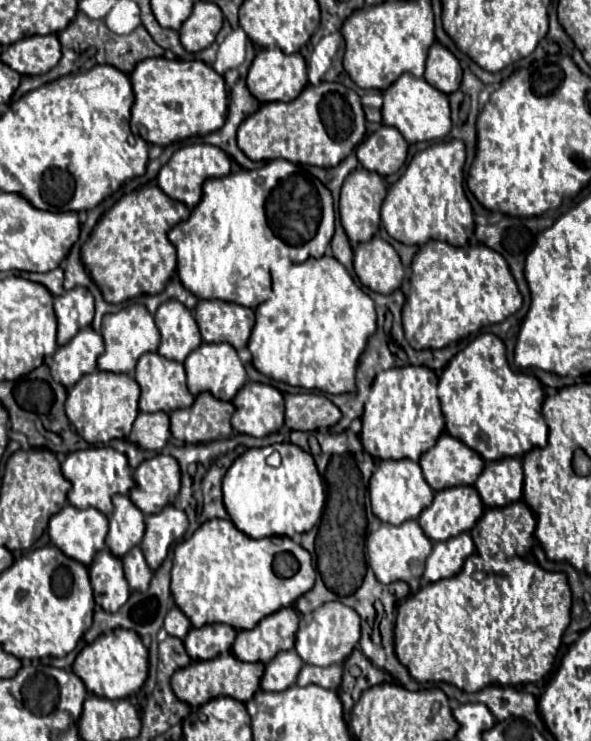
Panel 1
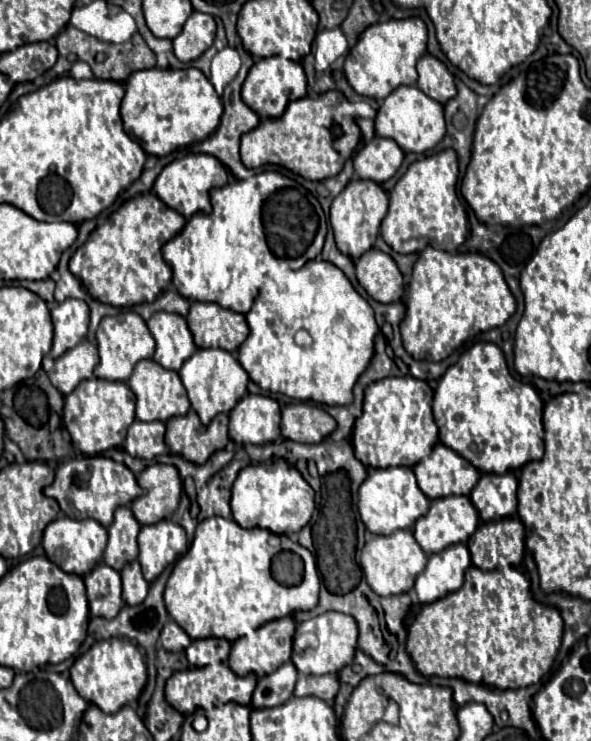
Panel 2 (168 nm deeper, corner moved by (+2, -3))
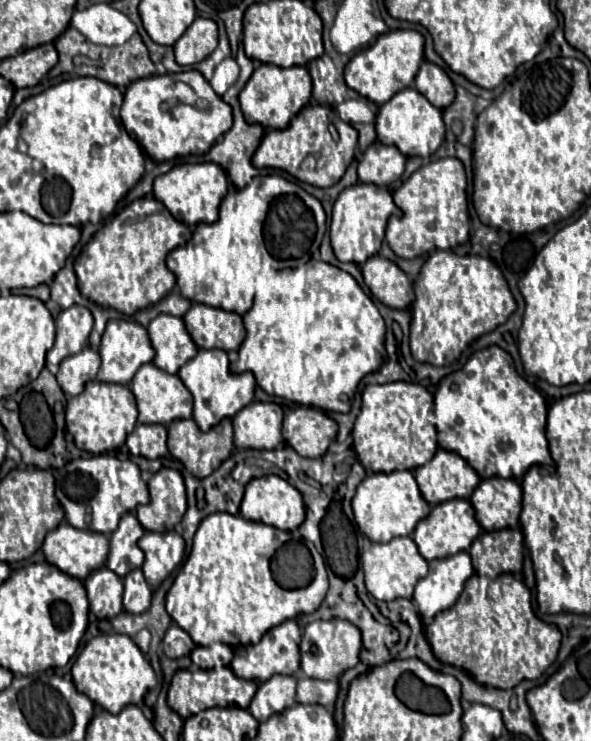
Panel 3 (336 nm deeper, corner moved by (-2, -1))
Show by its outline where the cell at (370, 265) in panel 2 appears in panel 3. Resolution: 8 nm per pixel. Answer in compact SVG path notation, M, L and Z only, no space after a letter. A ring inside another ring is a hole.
M373 255L361 265L365 285L383 305L391 309L409 309L413 303L413 285L407 275L389 259Z

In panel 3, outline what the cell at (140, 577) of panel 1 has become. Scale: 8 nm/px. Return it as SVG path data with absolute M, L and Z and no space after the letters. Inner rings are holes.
M133 569L123 577L123 609L127 613L145 613L151 605L151 595L153 591L147 585L141 569Z

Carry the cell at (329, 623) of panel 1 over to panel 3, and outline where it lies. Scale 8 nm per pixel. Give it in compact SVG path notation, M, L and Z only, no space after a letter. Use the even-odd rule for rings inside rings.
M343 619L313 621L303 631L301 669L307 677L337 681L347 669L359 663L359 651L361 651L361 631L353 623Z

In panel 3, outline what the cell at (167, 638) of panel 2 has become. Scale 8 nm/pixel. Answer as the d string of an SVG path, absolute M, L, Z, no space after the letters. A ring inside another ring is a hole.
M173 623L169 627L169 631L165 633L165 637L163 637L163 651L165 651L165 655L169 659L179 659L179 657L189 655L193 649L195 649L193 639L181 627L177 627Z

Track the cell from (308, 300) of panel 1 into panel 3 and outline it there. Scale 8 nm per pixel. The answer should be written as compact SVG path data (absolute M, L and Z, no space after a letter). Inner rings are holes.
M311 259L301 267L279 271L271 283L257 289L253 307L243 315L243 323L247 337L237 351L237 361L231 363L231 371L251 371L265 393L321 411L349 413L359 381L365 375L379 371L387 357L387 327L379 309L349 273L325 261Z

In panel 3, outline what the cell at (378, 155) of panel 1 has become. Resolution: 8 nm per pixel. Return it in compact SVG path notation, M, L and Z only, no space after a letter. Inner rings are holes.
M375 141L363 153L359 161L359 181L373 183L373 185L389 185L397 181L405 171L405 157L397 147L385 147L383 143Z

